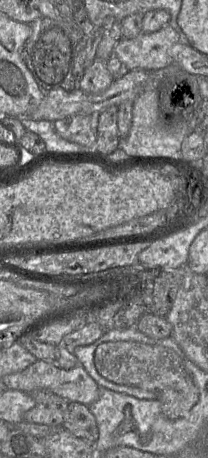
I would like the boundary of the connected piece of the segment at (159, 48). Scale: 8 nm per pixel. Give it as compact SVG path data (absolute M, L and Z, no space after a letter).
M167 24L152 33L141 32L132 39L121 38L113 49L128 70L156 71L173 63L170 49L180 42L178 32Z

